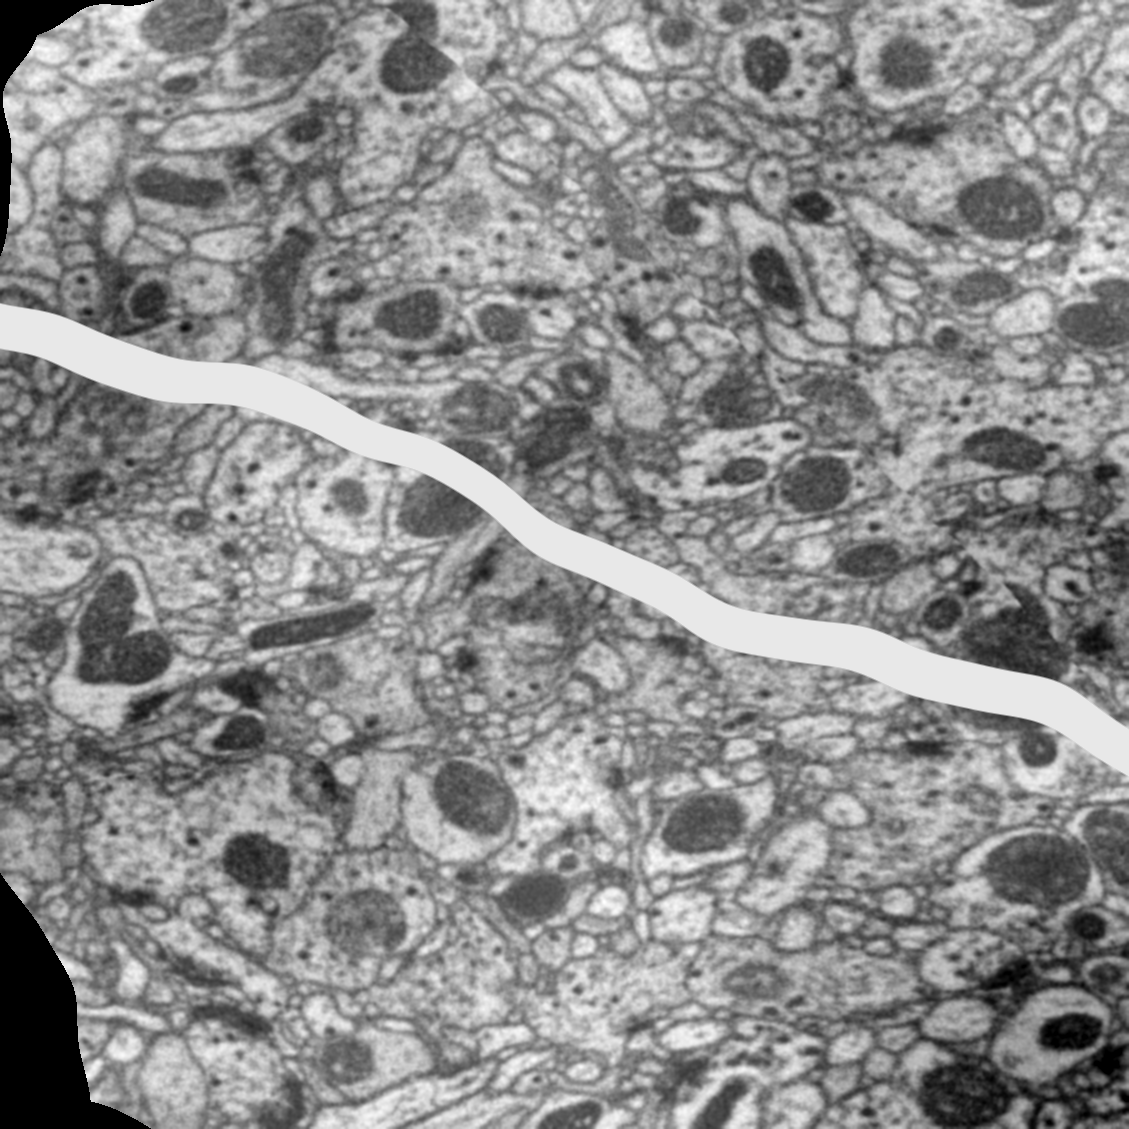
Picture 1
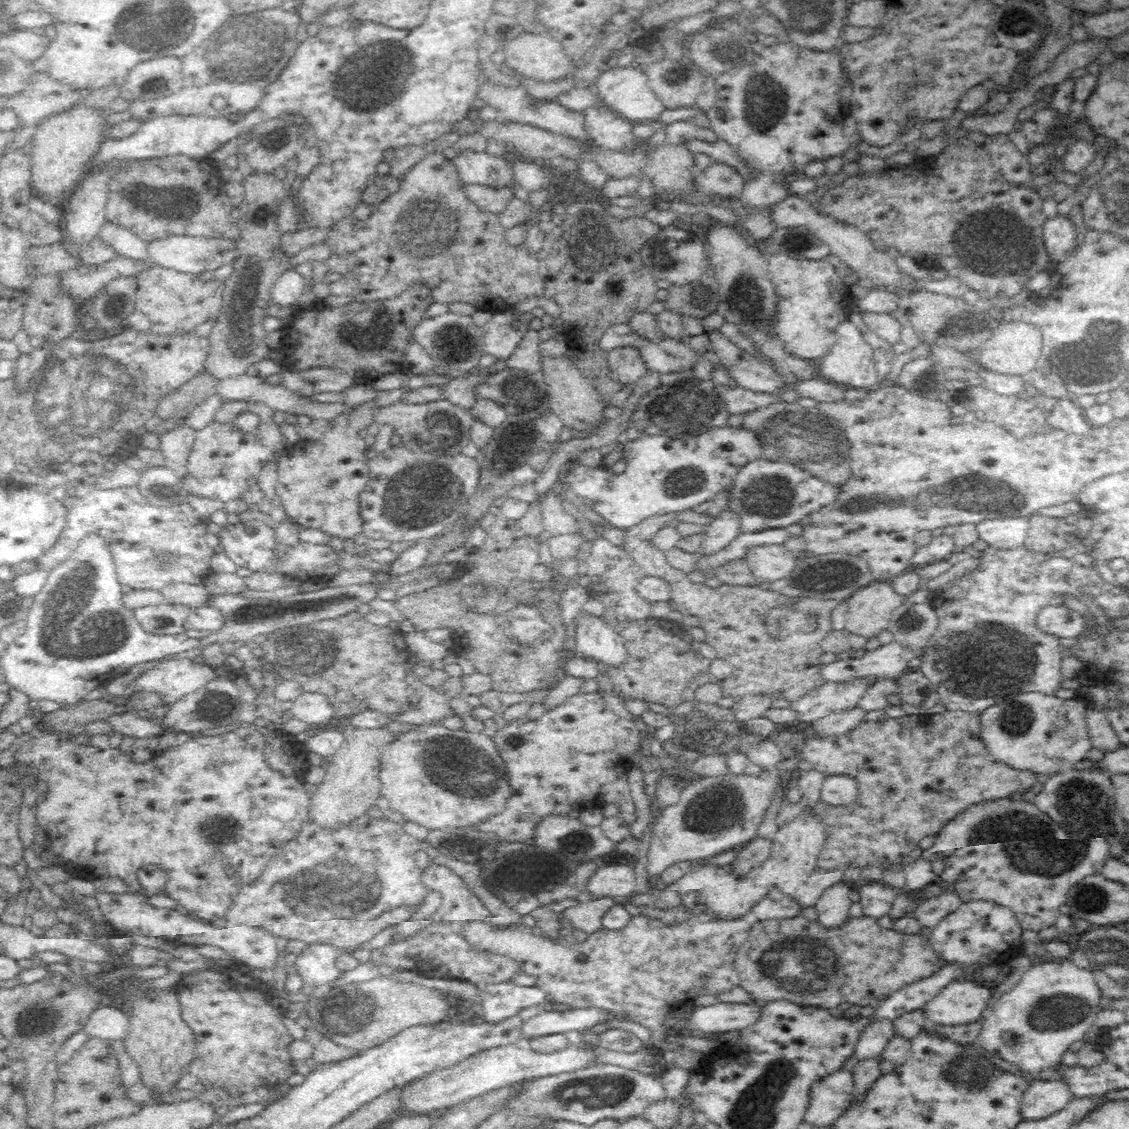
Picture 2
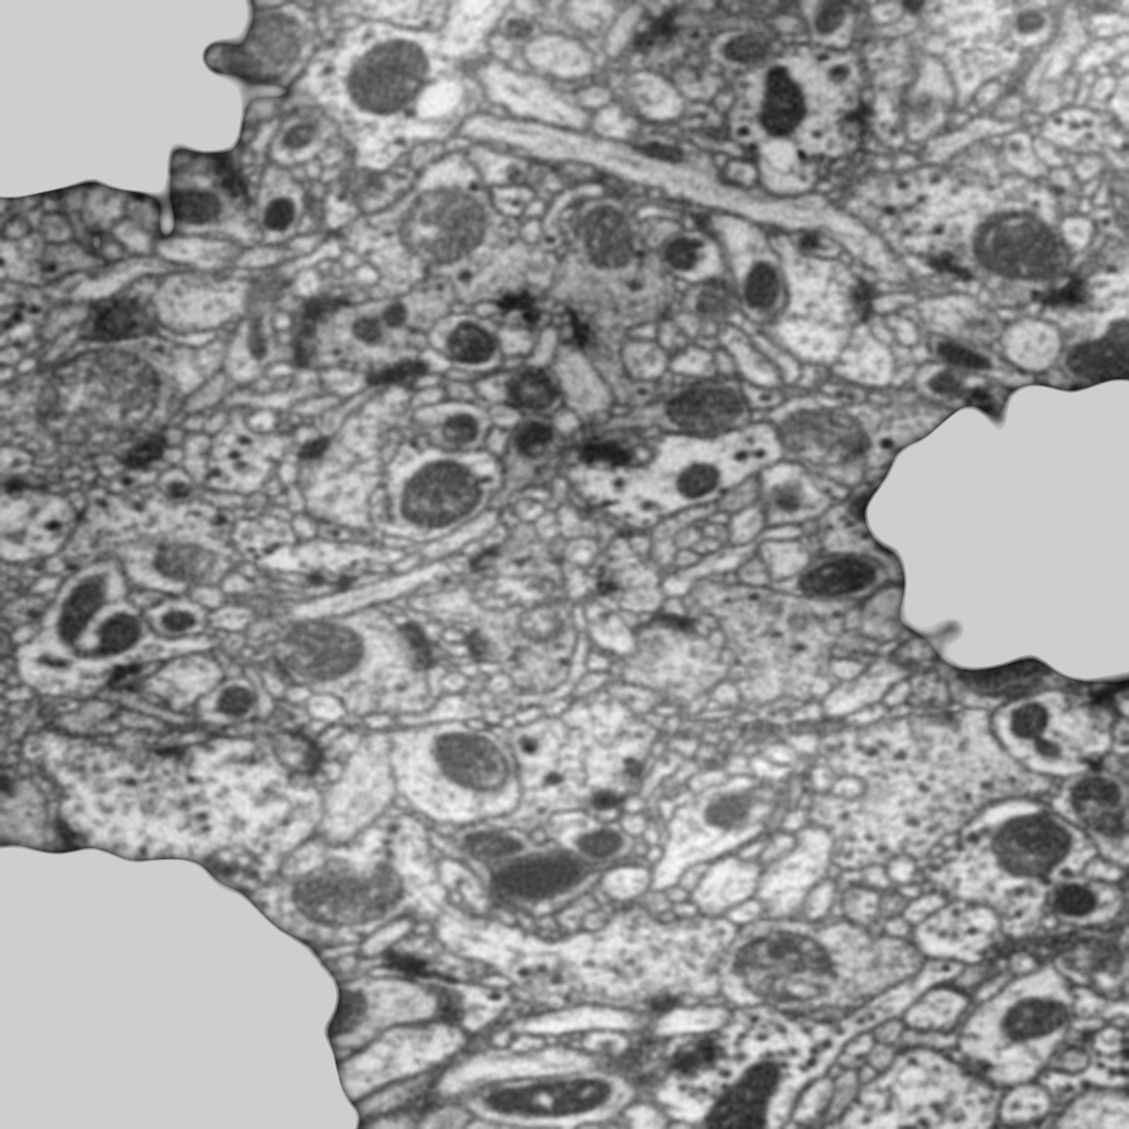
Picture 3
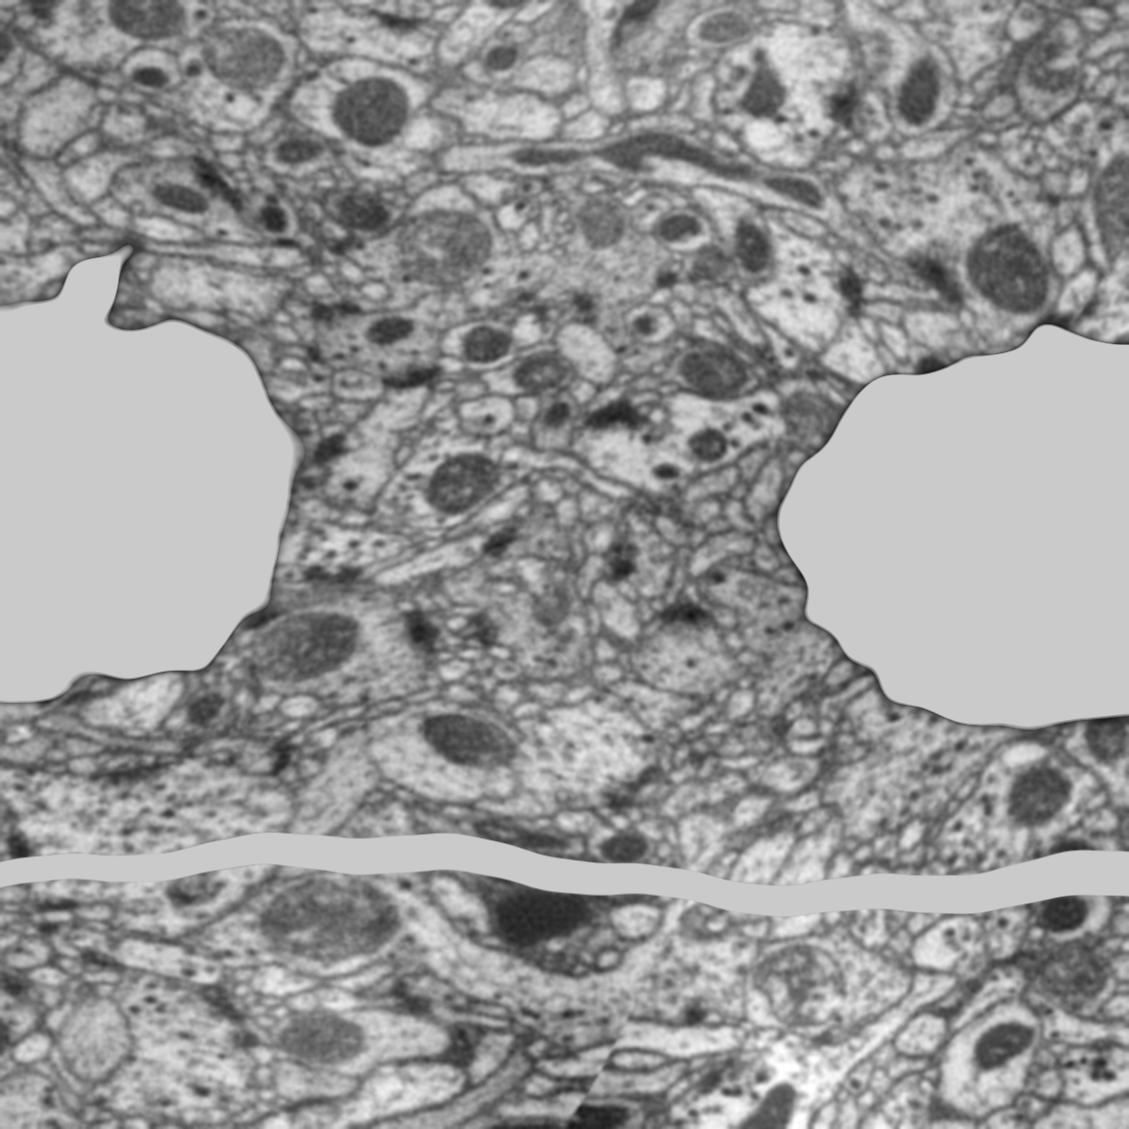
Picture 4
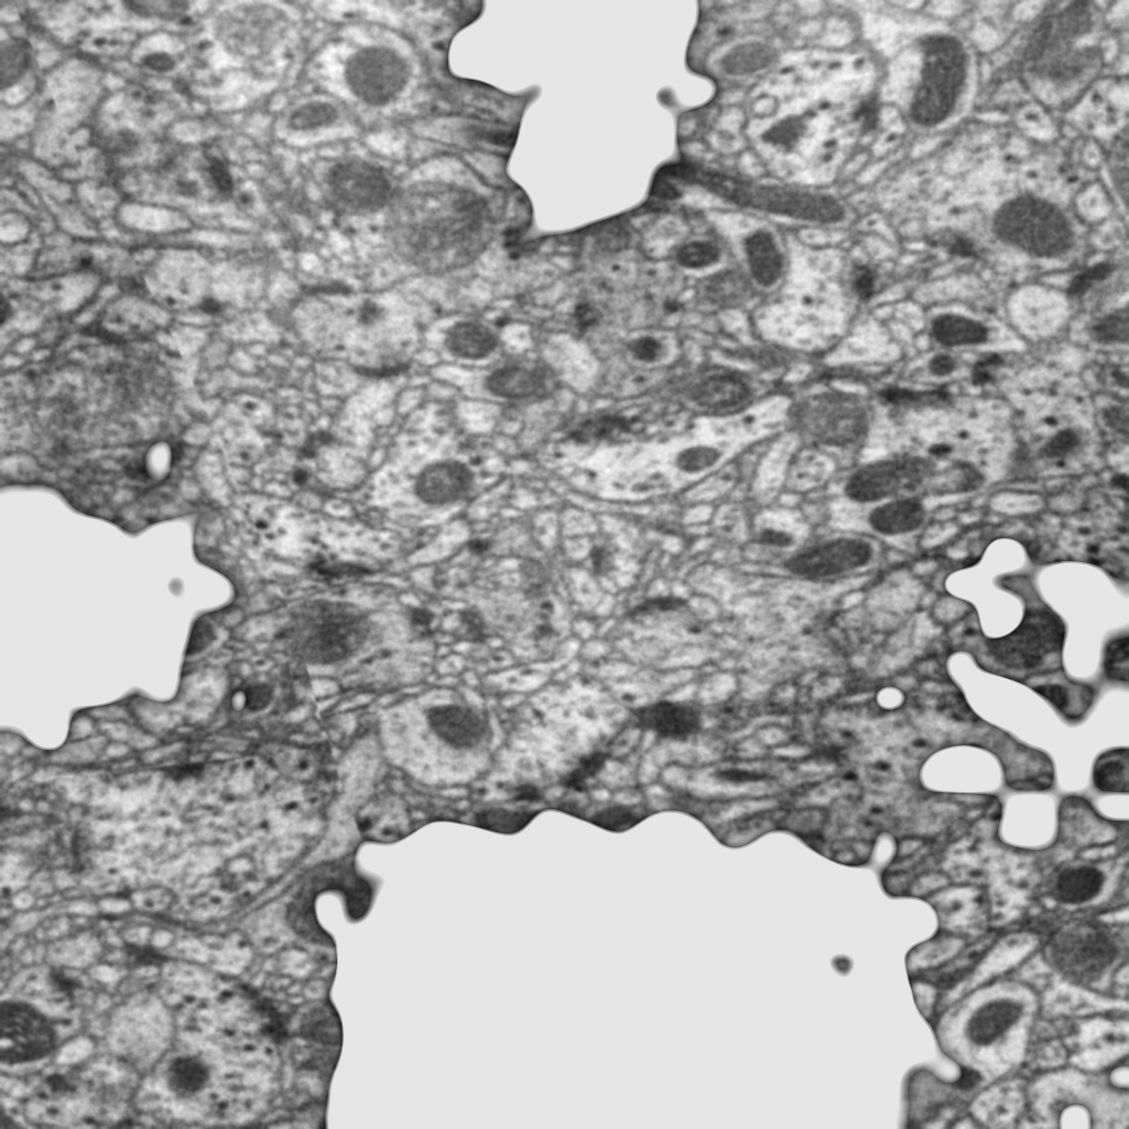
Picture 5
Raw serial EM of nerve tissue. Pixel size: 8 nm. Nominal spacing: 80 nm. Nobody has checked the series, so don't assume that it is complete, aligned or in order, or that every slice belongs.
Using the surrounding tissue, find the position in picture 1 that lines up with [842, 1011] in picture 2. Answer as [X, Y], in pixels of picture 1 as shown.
[808, 1027]

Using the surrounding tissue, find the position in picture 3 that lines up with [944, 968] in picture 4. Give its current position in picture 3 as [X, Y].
[954, 950]

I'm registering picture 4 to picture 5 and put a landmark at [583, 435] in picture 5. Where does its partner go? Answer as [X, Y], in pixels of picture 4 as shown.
[598, 418]

